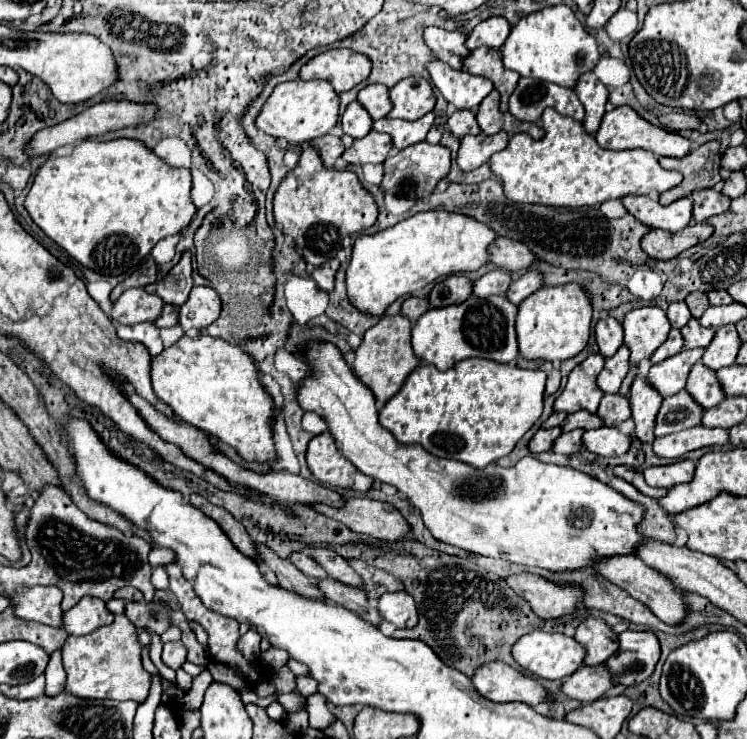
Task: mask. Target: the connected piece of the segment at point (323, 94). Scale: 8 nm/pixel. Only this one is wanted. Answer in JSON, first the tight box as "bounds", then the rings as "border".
{"bounds":[256,80,340,146],"border":[[[326,80],[282,82],[274,88],[272,96],[264,104],[256,120],[256,126],[274,138],[284,138],[288,140],[288,144],[300,146],[328,134],[338,122],[338,108],[340,108],[338,92]]]}

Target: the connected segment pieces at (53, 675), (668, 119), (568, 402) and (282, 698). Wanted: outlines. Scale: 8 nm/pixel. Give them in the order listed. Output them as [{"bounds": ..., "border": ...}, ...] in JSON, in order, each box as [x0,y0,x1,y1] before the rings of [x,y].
[{"bounds":[46,651,66,696],"border":[[[61,651],[54,652],[54,656],[48,662],[46,668],[46,694],[48,696],[56,696],[62,692],[62,686],[66,684],[66,672],[62,668],[62,655]]]},{"bounds":[658,112,700,132],"border":[[[672,112],[672,114],[664,114],[658,118],[660,124],[672,132],[680,132],[680,130],[688,130],[688,128],[698,128],[700,120],[694,114],[686,114],[686,112]]]},{"bounds":[554,354,604,414],"border":[[[592,354],[582,364],[578,364],[570,372],[566,388],[556,398],[554,410],[568,414],[578,410],[588,410],[594,414],[598,410],[600,398],[604,396],[602,390],[596,386],[596,376],[600,374],[602,366],[604,366],[602,354]]]},{"bounds":[276,692,306,714],"border":[[[300,692],[278,694],[278,696],[276,696],[276,702],[282,704],[282,708],[284,708],[288,714],[294,714],[294,712],[298,712],[300,708],[306,706],[306,698],[304,698]]]}]

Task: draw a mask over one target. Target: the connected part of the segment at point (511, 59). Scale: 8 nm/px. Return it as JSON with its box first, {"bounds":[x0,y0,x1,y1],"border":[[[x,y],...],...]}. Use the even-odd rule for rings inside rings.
{"bounds":[502,4,602,88],"border":[[[566,4],[548,6],[524,16],[512,28],[508,40],[502,46],[502,60],[508,70],[518,72],[520,76],[554,82],[564,88],[574,88],[582,74],[594,70],[600,56],[602,52],[596,44],[596,38],[584,30],[572,8]]]}

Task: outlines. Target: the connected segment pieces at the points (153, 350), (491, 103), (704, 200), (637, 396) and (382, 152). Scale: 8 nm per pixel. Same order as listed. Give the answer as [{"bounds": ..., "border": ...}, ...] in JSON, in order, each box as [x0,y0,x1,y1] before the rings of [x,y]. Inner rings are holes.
[{"bounds":[118,322,164,356],"border":[[[154,322],[118,326],[118,336],[122,340],[128,340],[128,342],[144,344],[152,356],[158,356],[162,352],[162,348],[164,348],[162,340],[160,340],[160,334],[158,334],[158,328],[154,326]]]},{"bounds":[476,90,544,140],"border":[[[492,90],[484,100],[482,104],[478,106],[478,112],[476,112],[476,118],[478,118],[478,124],[482,128],[484,134],[498,134],[502,130],[506,130],[508,134],[514,134],[514,132],[526,132],[530,134],[534,140],[540,140],[544,138],[544,130],[538,126],[538,124],[528,124],[528,122],[520,122],[516,118],[512,118],[510,112],[502,114],[500,112],[500,94],[496,90]]]},{"bounds":[692,188,730,222],"border":[[[710,188],[710,190],[696,190],[692,196],[694,200],[694,218],[696,222],[706,222],[710,216],[722,214],[730,206],[730,198],[722,192]]]},{"bounds":[630,378,662,442],"border":[[[636,378],[630,388],[630,410],[632,420],[636,424],[634,436],[640,442],[654,440],[654,418],[658,414],[660,404],[662,396],[644,378]]]},{"bounds":[342,130,392,164],"border":[[[372,130],[368,136],[354,140],[354,144],[342,154],[348,164],[382,164],[392,150],[392,138]]]}]

